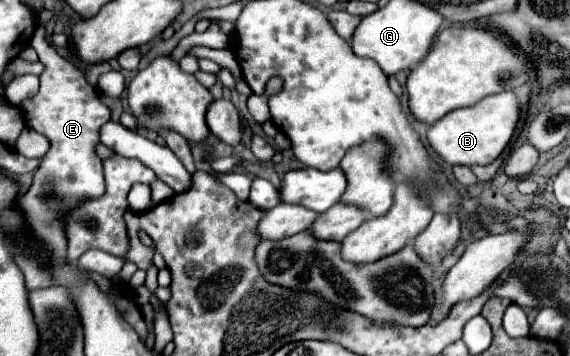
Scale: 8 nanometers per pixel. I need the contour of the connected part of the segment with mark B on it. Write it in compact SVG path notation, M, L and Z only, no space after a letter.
M511 91L489 95L483 101L449 111L435 125L429 127L427 139L435 153L449 165L487 165L495 161L509 143L519 119L519 105Z

